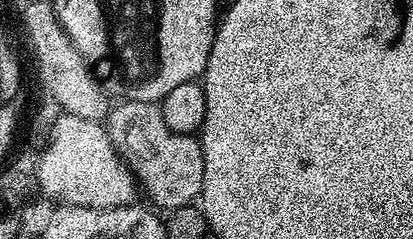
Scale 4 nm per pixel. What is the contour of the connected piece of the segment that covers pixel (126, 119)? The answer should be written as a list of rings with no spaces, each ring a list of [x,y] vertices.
[[[121,100],[109,108],[106,128],[117,155],[132,170],[143,196],[145,193],[157,210],[171,211],[191,205],[199,198],[204,174],[200,142],[193,134],[170,131],[159,104]]]

